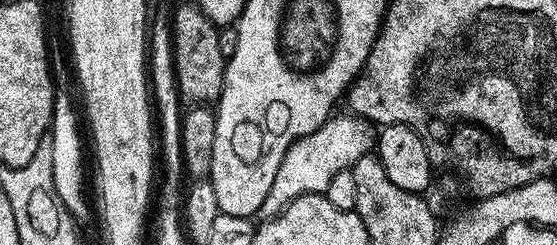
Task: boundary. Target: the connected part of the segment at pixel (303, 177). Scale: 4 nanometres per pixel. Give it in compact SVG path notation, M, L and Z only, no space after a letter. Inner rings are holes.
M333 114L316 132L311 132L293 142L282 158L282 166L278 166L278 174L274 174L274 186L270 186L270 194L266 194L266 202L262 202L259 215L273 220L292 200L306 194L327 193L330 178L334 174L352 169L358 158L369 155L375 147L377 129L369 121L351 114Z

